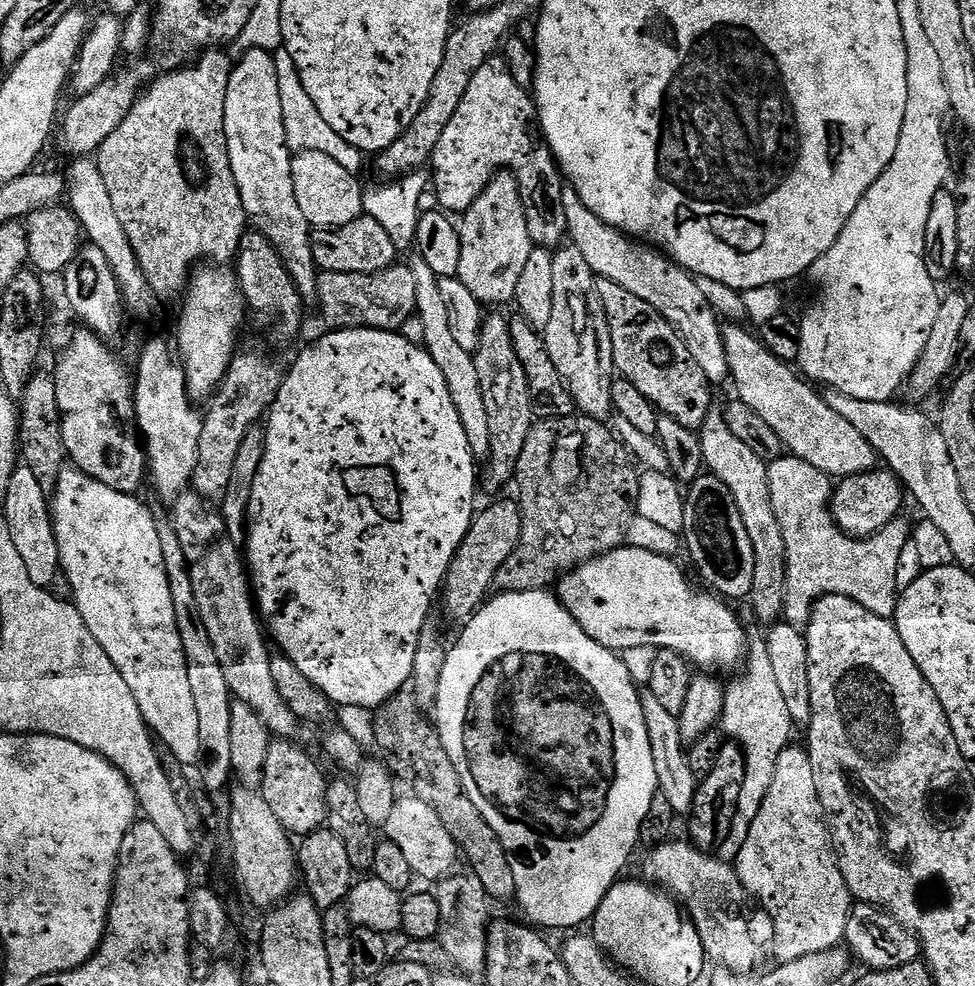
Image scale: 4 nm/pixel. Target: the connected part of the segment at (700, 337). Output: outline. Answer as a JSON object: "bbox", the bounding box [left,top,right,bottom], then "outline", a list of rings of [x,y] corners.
{"bbox":[562,186,730,386],"outline":[[[570,186],[564,189],[562,206],[566,210],[571,243],[582,250],[596,277],[618,282],[618,286],[630,290],[630,294],[638,294],[642,302],[650,302],[650,306],[654,306],[654,310],[658,310],[658,314],[662,314],[662,318],[669,320],[676,328],[676,333],[686,342],[690,354],[694,354],[694,362],[702,366],[702,374],[706,374],[709,384],[719,386],[723,380],[727,381],[730,373],[722,320],[711,308],[705,295],[698,290],[692,273],[668,259],[663,252],[602,222],[602,218],[587,208]]]}

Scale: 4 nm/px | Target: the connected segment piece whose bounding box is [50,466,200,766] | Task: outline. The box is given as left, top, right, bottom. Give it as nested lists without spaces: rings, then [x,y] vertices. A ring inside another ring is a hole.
[[[71,466],[65,467],[56,477],[50,496],[52,523],[56,526],[56,541],[60,551],[60,570],[68,579],[72,591],[71,603],[75,604],[82,622],[98,638],[98,646],[106,650],[110,662],[118,666],[118,674],[126,678],[142,718],[159,743],[172,751],[174,758],[186,766],[200,759],[198,742],[198,713],[190,690],[190,678],[186,674],[186,654],[182,650],[182,638],[178,634],[178,622],[174,614],[174,598],[170,598],[170,582],[162,566],[162,544],[158,542],[158,526],[154,526],[152,511],[143,499],[131,492],[119,492],[110,486],[102,486],[94,478]]]

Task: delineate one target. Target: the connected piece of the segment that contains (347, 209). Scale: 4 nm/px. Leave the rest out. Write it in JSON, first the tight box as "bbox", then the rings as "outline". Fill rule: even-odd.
{"bbox":[293,152,365,229],"outline":[[[296,152],[293,155],[294,198],[298,198],[298,207],[302,209],[302,214],[306,214],[306,222],[312,225],[313,229],[341,228],[365,215],[365,189],[352,174],[352,168],[338,166],[338,162],[330,158],[330,154]]]}

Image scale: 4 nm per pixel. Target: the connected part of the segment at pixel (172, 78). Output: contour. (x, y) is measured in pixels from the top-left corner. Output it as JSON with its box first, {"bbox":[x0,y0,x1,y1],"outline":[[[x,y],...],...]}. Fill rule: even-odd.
{"bbox":[98,51,246,302],"outline":[[[205,51],[191,66],[185,66],[179,70],[165,71],[163,73],[165,76],[158,77],[149,88],[147,85],[137,96],[136,104],[126,114],[122,124],[114,130],[114,134],[110,134],[110,138],[106,138],[102,142],[98,153],[102,182],[106,182],[106,190],[110,193],[110,202],[114,206],[114,214],[118,214],[118,222],[122,222],[122,230],[126,230],[126,238],[130,238],[130,246],[134,246],[134,254],[144,268],[146,282],[150,282],[150,290],[156,293],[156,299],[160,302],[176,299],[176,301],[179,301],[187,293],[190,277],[194,272],[192,264],[197,263],[196,265],[199,265],[201,262],[208,261],[216,266],[224,266],[235,261],[246,231],[246,217],[242,206],[242,198],[238,194],[238,182],[234,182],[234,170],[230,170],[230,154],[226,146],[226,126],[224,125],[224,119],[226,118],[226,90],[228,89],[228,79],[234,64],[231,59],[228,61],[228,56],[224,52],[227,51]]]}

